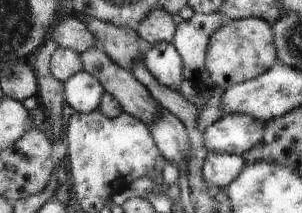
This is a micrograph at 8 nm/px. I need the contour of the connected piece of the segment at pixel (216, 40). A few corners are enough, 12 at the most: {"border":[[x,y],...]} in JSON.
{"border":[[233,19],[211,37],[214,86],[251,81],[278,62],[275,30]]}

